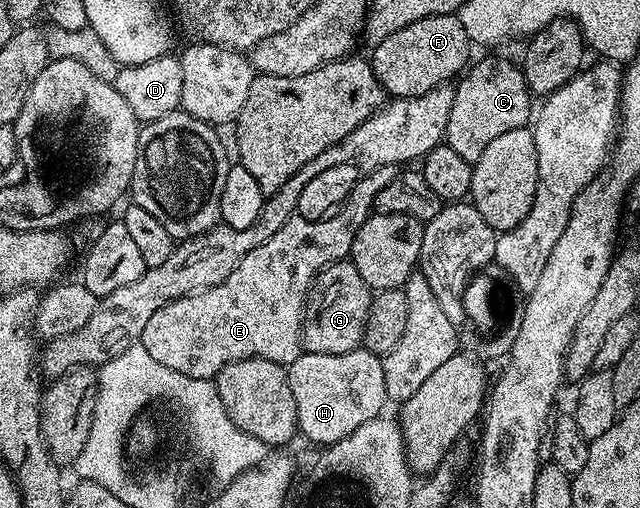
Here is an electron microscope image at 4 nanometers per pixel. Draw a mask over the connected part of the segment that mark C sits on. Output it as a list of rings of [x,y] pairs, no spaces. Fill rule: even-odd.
[[[494,54],[487,56],[490,57],[479,64],[471,63],[457,81],[452,98],[452,114],[448,114],[444,137],[445,144],[452,146],[452,150],[456,150],[460,158],[471,162],[478,160],[487,146],[494,139],[500,138],[500,134],[525,128],[532,120],[532,97],[522,68],[510,60],[497,60]]]

